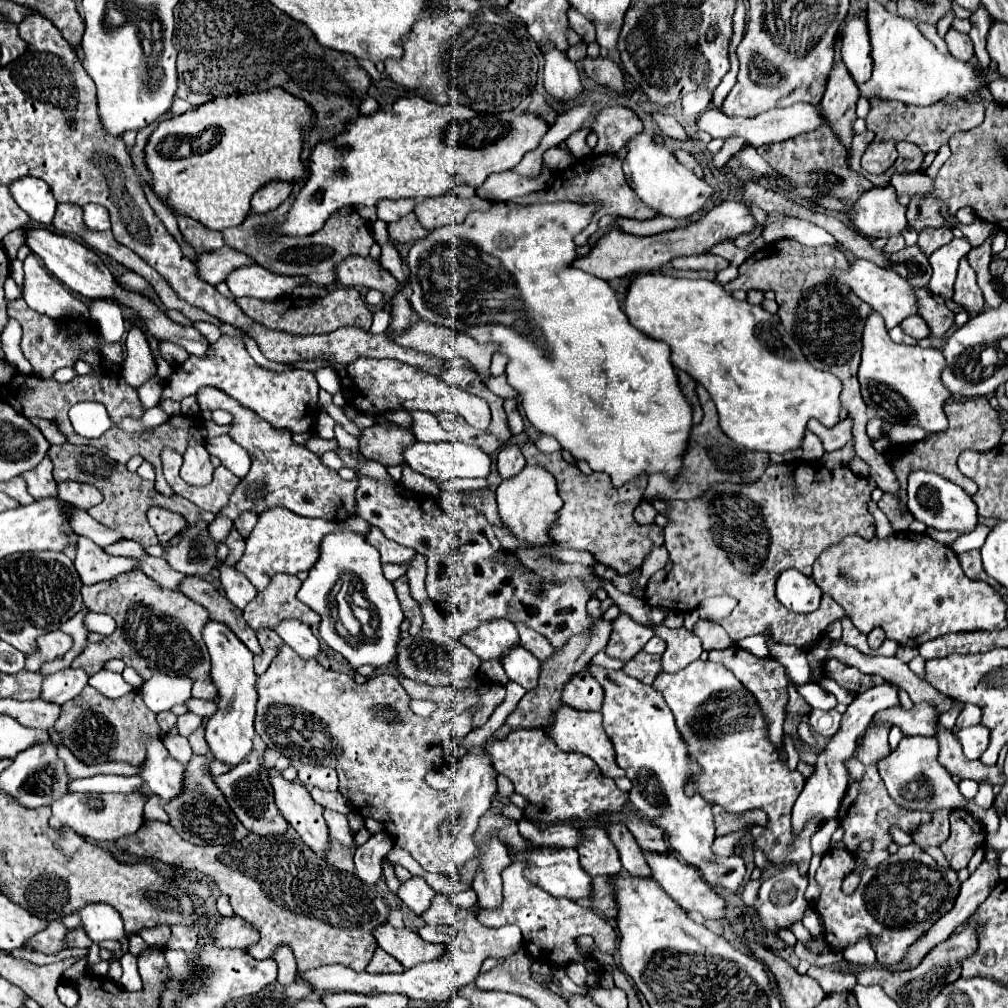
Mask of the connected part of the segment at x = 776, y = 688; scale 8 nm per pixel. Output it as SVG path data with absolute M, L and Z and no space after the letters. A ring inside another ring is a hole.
M733 645L729 649L723 649L723 651L709 651L709 659L719 661L727 669L731 669L733 675L743 683L743 687L749 689L749 693L753 693L753 697L757 699L757 703L761 707L765 723L767 723L767 737L779 749L779 757L785 761L787 753L785 753L785 745L783 745L783 721L785 721L785 703L787 703L789 677L785 673L783 665L779 665L775 659L759 659L759 657L743 651L737 645Z

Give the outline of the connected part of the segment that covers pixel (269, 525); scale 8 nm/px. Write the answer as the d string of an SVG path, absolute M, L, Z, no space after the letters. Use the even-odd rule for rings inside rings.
M285 507L267 509L257 517L257 525L245 541L247 547L243 557L237 561L237 569L245 573L245 577L255 585L257 591L265 591L265 587L269 585L269 579L277 573L297 575L299 571L309 571L319 557L321 539L335 529L337 529L337 523L333 521L305 519Z

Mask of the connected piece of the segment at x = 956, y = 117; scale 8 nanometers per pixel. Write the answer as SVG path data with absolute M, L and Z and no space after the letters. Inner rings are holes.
M871 99L871 103L873 107L871 107L871 113L865 117L865 123L867 123L867 129L875 133L875 139L863 153L861 167L875 175L885 173L895 163L895 143L897 141L911 141L919 145L923 153L931 153L931 151L937 153L939 147L945 145L953 133L980 125L985 115L982 104L969 103L963 99L956 100L952 105L940 102L938 105L930 106L931 108L928 109L934 112L925 112L925 106L905 105L899 101Z

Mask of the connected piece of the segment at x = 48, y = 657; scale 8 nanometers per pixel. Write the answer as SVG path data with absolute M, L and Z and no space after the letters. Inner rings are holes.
M53 631L37 637L37 649L25 659L27 671L39 671L43 663L49 663L57 657L63 657L71 647L71 637L63 631Z

